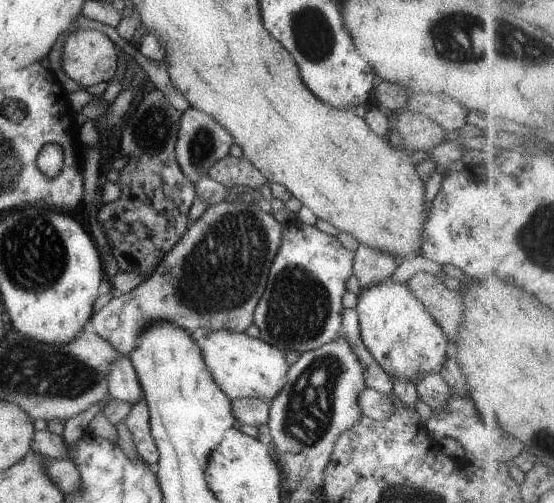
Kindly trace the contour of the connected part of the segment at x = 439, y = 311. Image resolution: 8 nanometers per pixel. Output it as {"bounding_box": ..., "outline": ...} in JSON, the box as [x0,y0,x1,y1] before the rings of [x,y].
{"bounding_box":[406,272,462,345],"outline":[[[416,272],[406,283],[407,288],[424,304],[426,311],[436,320],[453,345],[462,317],[460,295],[446,289],[432,272]]]}

